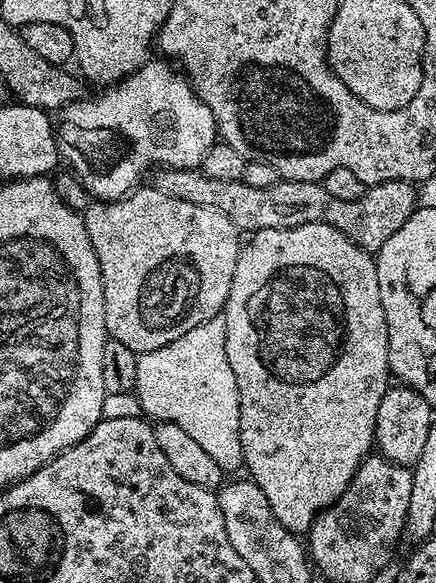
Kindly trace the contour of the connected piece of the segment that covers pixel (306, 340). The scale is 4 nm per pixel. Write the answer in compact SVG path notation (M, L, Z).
M305 223L292 229L270 229L250 234L251 241L242 246L237 259L237 271L233 271L233 287L229 287L229 299L221 316L225 319L225 355L229 355L229 367L237 379L239 392L239 438L243 452L243 464L250 480L261 487L273 515L281 519L286 529L310 530L311 524L323 510L328 509L349 487L359 464L372 452L375 444L377 407L387 393L392 380L389 367L389 331L385 319L385 307L381 307L381 287L377 287L375 257L357 247L337 227L325 223Z

